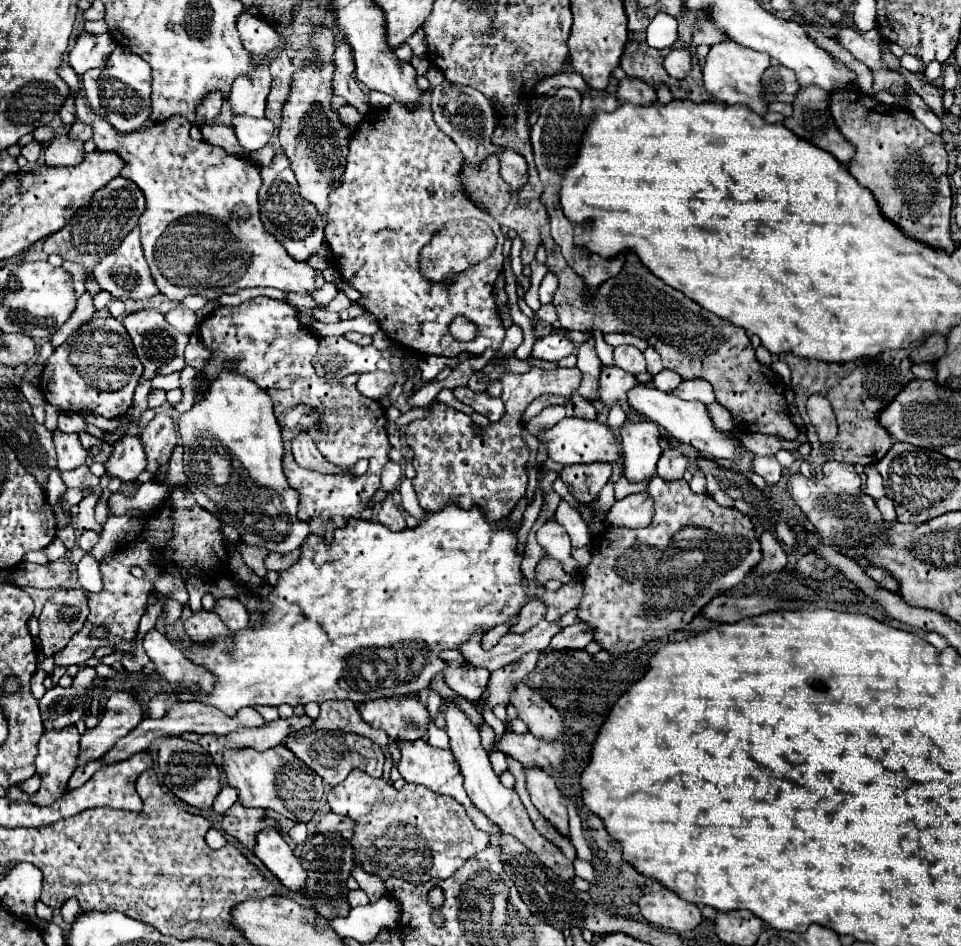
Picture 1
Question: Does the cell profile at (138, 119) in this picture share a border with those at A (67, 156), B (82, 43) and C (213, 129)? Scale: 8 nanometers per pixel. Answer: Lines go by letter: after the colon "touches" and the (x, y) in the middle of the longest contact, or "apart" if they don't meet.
A: apart
B: touches (111, 53)
C: apart

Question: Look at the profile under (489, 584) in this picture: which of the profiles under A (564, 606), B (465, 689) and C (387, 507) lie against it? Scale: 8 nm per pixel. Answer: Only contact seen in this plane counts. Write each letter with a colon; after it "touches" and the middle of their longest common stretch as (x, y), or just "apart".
A: touches (525, 589)
B: touches (446, 660)
C: touches (387, 526)

